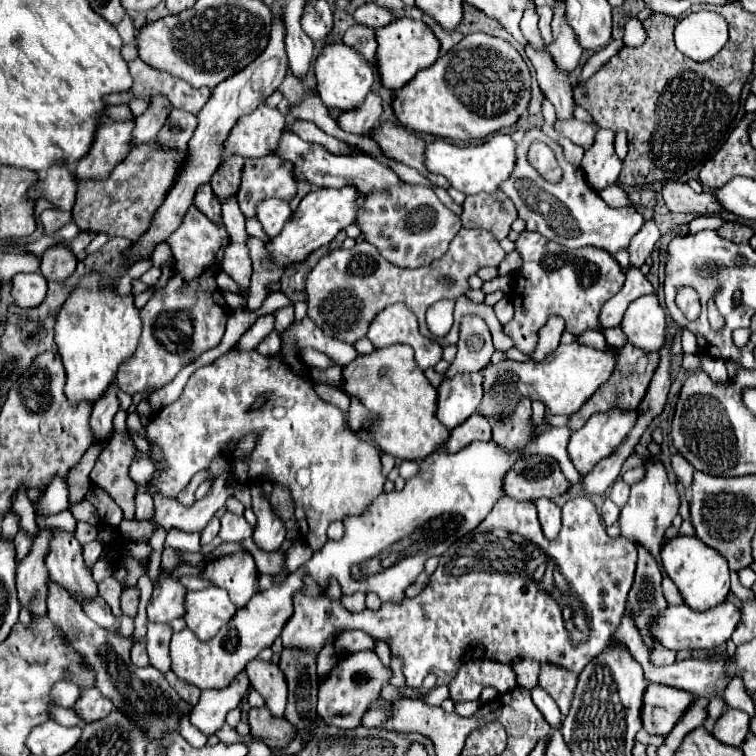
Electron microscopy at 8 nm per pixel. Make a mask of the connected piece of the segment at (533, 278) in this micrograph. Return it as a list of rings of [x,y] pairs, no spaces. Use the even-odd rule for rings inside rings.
[[[523,231],[515,241],[515,251],[521,255],[521,269],[511,277],[511,303],[515,307],[515,317],[503,327],[517,349],[531,355],[537,347],[537,331],[547,323],[551,315],[559,315],[565,321],[565,331],[581,333],[585,329],[599,329],[597,317],[601,307],[623,287],[623,271],[619,263],[593,247],[571,251],[569,247],[551,243],[539,233]]]

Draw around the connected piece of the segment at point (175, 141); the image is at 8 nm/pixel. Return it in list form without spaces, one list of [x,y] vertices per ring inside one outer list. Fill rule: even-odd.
[[[173,109],[167,123],[163,125],[163,129],[157,135],[157,143],[163,149],[187,149],[189,139],[193,137],[193,131],[197,127],[197,115],[189,113],[189,111],[181,111],[181,109]]]

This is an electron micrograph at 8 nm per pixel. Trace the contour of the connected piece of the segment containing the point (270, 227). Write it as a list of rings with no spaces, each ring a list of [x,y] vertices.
[[[265,199],[257,205],[257,219],[269,237],[279,235],[279,229],[283,229],[283,223],[291,217],[291,213],[289,203],[281,199]]]

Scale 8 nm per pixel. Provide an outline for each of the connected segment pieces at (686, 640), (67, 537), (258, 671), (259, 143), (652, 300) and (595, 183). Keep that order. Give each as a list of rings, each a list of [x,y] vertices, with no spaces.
[[[721,603],[719,607],[713,607],[711,611],[691,611],[687,605],[669,605],[667,609],[659,611],[659,615],[653,617],[651,621],[651,639],[659,643],[665,649],[713,649],[723,645],[731,633],[735,631],[739,623],[739,609],[731,603]]]
[[[63,529],[51,531],[45,565],[49,577],[61,583],[67,591],[87,591],[87,595],[95,595],[97,587],[91,571],[83,563],[83,547],[73,533]]]
[[[255,659],[245,667],[251,687],[261,693],[273,715],[283,715],[287,703],[287,681],[283,671],[273,661]]]
[[[261,103],[253,113],[239,117],[223,143],[221,161],[231,155],[239,155],[243,159],[269,155],[275,151],[275,143],[279,141],[279,135],[283,135],[285,123],[287,121],[279,109]]]
[[[655,293],[643,295],[635,299],[623,317],[621,331],[627,341],[635,343],[635,347],[643,347],[645,351],[657,351],[663,345],[663,329],[667,323],[665,309],[661,307]]]
[[[597,129],[595,143],[585,151],[585,157],[581,161],[585,179],[595,191],[605,189],[617,183],[619,179],[621,161],[615,155],[613,139],[615,139],[615,133],[611,129]]]

